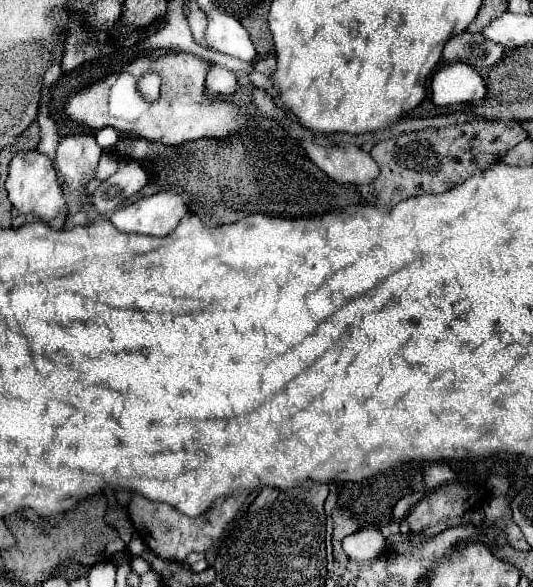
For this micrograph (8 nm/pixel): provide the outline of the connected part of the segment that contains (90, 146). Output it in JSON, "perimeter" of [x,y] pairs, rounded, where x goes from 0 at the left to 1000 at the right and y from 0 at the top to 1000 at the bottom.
{"perimeter":[[[120,232],[105,252],[105,286],[120,303],[120,320],[158,324],[176,303],[191,252],[176,232]]]}

